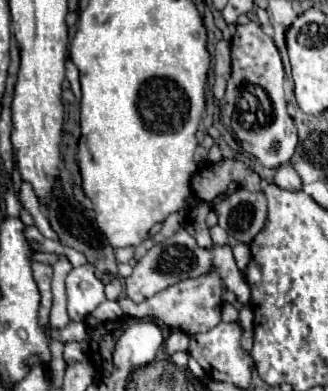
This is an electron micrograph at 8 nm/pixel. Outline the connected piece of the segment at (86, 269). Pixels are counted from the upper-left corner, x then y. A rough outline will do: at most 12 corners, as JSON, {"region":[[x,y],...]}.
{"region":[[92,264],[70,270],[66,294],[70,320],[106,300]]}

